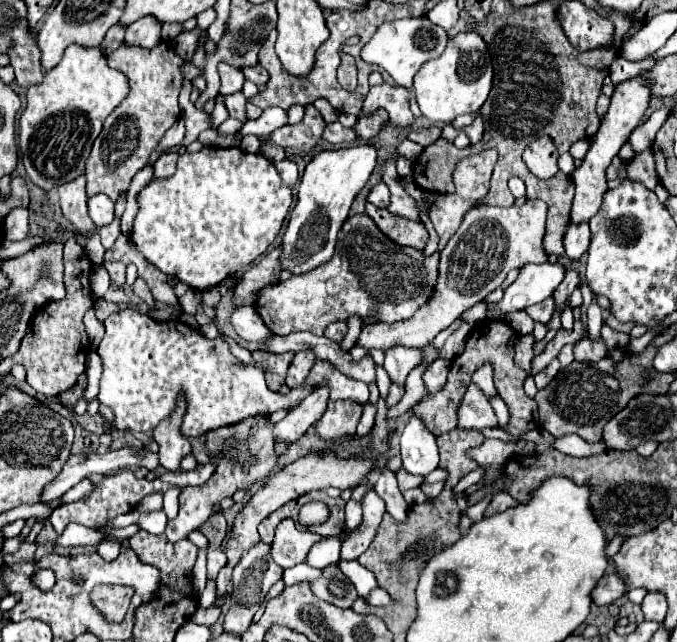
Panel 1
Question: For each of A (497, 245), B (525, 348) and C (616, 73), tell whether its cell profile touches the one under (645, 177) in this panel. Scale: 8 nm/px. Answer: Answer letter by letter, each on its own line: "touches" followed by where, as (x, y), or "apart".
A: apart
B: apart
C: apart

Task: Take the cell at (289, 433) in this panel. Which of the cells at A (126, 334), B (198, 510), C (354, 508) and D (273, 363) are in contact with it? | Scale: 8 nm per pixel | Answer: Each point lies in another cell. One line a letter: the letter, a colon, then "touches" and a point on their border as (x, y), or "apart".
A: touches (312, 392)
B: touches (274, 435)
C: apart
D: apart

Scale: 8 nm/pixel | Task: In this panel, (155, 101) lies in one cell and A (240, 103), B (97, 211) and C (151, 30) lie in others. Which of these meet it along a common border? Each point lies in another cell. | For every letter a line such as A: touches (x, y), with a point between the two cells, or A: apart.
A: apart
B: touches (105, 195)
C: touches (142, 45)

